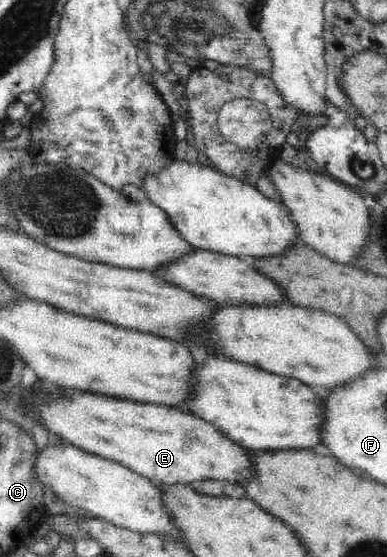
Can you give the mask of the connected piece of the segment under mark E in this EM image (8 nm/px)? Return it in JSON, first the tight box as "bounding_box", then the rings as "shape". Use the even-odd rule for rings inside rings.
{"bounding_box":[17,382,255,486],"shape":[[[37,382],[31,386],[33,398],[17,402],[19,410],[25,416],[34,418],[52,436],[55,434],[59,439],[85,452],[121,463],[153,482],[190,485],[192,482],[212,478],[221,482],[231,482],[233,486],[243,486],[249,484],[255,474],[253,459],[245,447],[231,441],[213,423],[187,411],[187,408],[117,399],[89,391],[65,391],[63,387],[45,387],[44,384],[41,384],[39,392],[36,392],[36,386]]]}

